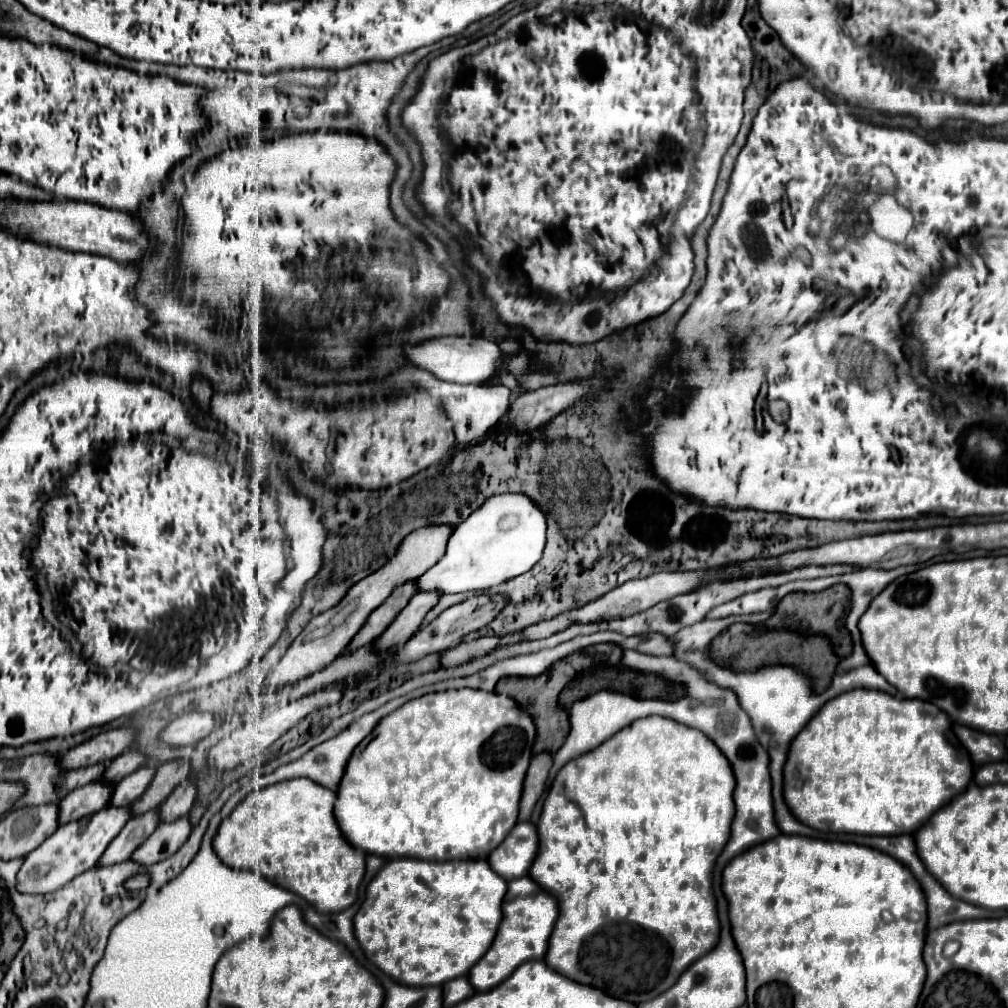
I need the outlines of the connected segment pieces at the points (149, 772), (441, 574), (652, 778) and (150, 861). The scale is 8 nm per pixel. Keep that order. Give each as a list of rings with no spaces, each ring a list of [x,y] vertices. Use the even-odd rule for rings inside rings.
[[[140,767],[138,771],[126,775],[118,785],[114,785],[114,795],[110,799],[110,807],[126,807],[126,803],[134,803],[150,785],[156,769]]]
[[[520,493],[494,495],[484,501],[448,539],[444,557],[416,581],[416,591],[484,593],[512,577],[530,571],[542,557],[546,541],[546,515],[540,507]]]
[[[664,717],[638,719],[632,725],[618,731],[608,741],[604,741],[594,751],[566,763],[554,777],[550,791],[544,799],[542,815],[536,825],[538,853],[528,871],[528,877],[532,881],[536,881],[544,891],[556,897],[560,909],[558,921],[548,941],[548,951],[544,957],[546,965],[576,983],[600,989],[610,997],[638,1005],[642,1001],[650,1001],[662,995],[662,991],[670,989],[678,981],[678,977],[682,975],[682,971],[686,971],[686,967],[690,967],[690,963],[706,955],[706,951],[712,951],[714,943],[718,941],[718,919],[716,919],[716,903],[710,889],[710,871],[718,853],[724,849],[730,837],[730,821],[734,813],[734,799],[732,799],[734,785],[736,779],[732,775],[732,767],[728,765],[720,749],[706,735],[702,735],[698,729],[684,727]]]
[[[180,817],[172,823],[160,823],[160,825],[146,839],[146,843],[142,843],[134,851],[130,861],[136,861],[144,867],[154,865],[158,861],[164,861],[164,859],[168,859],[170,855],[174,855],[178,851],[178,847],[188,839],[188,835],[192,831],[192,825],[188,821],[188,817]]]

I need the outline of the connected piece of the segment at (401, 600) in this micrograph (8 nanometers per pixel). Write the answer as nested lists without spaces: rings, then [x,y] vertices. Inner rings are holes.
[[[414,581],[404,583],[402,587],[398,587],[398,591],[368,617],[364,627],[350,641],[348,651],[356,651],[358,647],[364,647],[366,643],[372,643],[394,621],[394,617],[406,607],[406,603],[410,601],[412,595],[414,595]]]

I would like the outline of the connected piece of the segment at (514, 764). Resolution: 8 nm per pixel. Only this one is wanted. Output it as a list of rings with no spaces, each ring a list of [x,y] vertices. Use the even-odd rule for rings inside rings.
[[[450,689],[440,693],[430,693],[418,699],[412,699],[404,703],[394,713],[386,715],[382,723],[376,725],[370,741],[364,745],[358,745],[346,765],[346,771],[340,779],[336,803],[334,803],[334,817],[336,823],[352,847],[362,849],[368,855],[378,855],[384,859],[396,859],[396,857],[410,857],[410,859],[422,859],[422,861],[474,861],[474,859],[488,859],[490,851],[502,843],[502,839],[510,833],[510,829],[516,825],[518,819],[518,799],[522,795],[522,779],[526,775],[526,767],[532,759],[532,745],[536,739],[536,729],[530,719],[530,715],[516,705],[514,699],[506,695],[486,693],[480,689]]]

